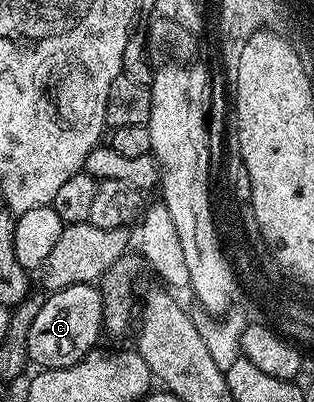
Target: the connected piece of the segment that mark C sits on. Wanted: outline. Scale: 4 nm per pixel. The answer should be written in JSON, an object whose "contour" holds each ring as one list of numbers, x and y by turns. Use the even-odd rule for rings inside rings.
{"contour":[[74,284,70,288,51,291,45,297,38,316,34,316,34,324,28,329,28,356,37,367,45,370,57,370,73,366,83,360,91,350,97,349,96,342,104,330,104,295,95,285]]}

